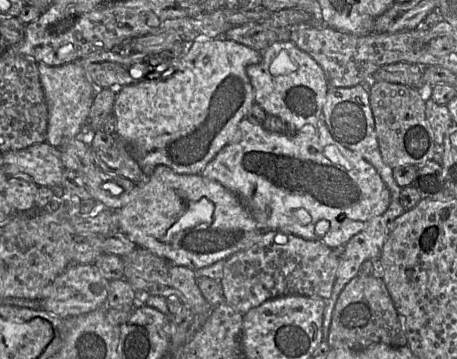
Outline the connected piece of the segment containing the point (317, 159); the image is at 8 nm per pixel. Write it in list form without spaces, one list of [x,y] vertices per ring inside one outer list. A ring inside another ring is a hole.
[[[323,113],[315,126],[304,126],[301,130],[297,130],[294,136],[285,136],[283,134],[269,132],[264,129],[262,124],[252,123],[246,117],[240,121],[236,133],[238,133],[238,139],[229,143],[215,156],[213,160],[209,161],[209,163],[203,169],[201,176],[206,179],[218,182],[231,193],[233,193],[239,199],[250,216],[255,220],[260,231],[287,231],[288,233],[298,236],[302,239],[309,241],[319,241],[327,247],[335,249],[339,246],[346,245],[346,243],[353,236],[366,228],[371,219],[382,215],[390,204],[390,192],[377,170],[364,158],[333,139],[325,124]],[[320,220],[326,220],[330,224],[328,232],[322,237],[318,236],[315,232],[315,226]]]

